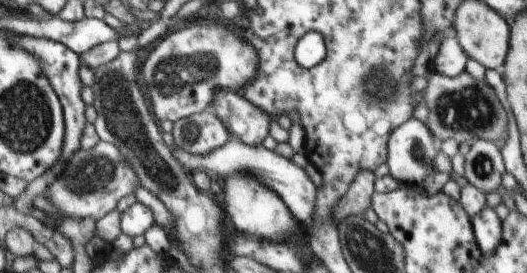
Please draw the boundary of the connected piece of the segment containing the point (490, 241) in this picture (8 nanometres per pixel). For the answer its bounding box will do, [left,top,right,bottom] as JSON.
[470,206,502,255]

